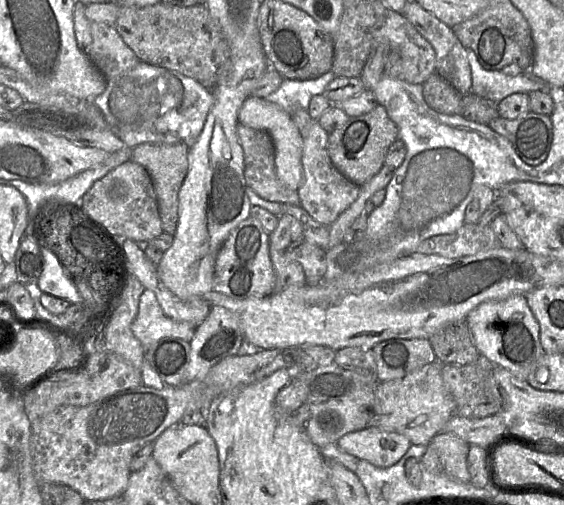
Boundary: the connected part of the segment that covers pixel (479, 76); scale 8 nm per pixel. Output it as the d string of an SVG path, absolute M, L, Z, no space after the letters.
M466 49L467 62L471 72L471 91L497 103L513 93L530 93L544 89L545 82L535 79L526 72L509 76L500 70L487 70L478 61L471 49Z

